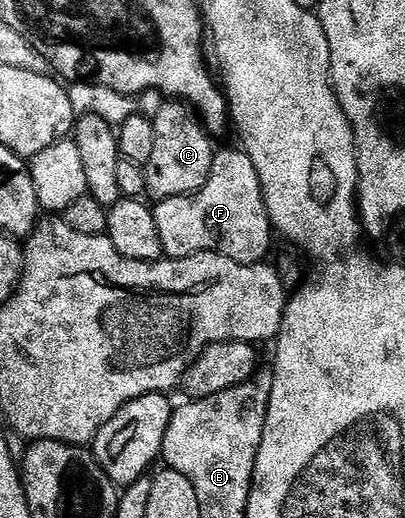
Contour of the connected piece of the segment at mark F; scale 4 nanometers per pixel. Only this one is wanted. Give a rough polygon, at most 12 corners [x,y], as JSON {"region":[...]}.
{"region":[[244,149],[207,184],[152,207],[170,258],[255,266],[275,231]]}

